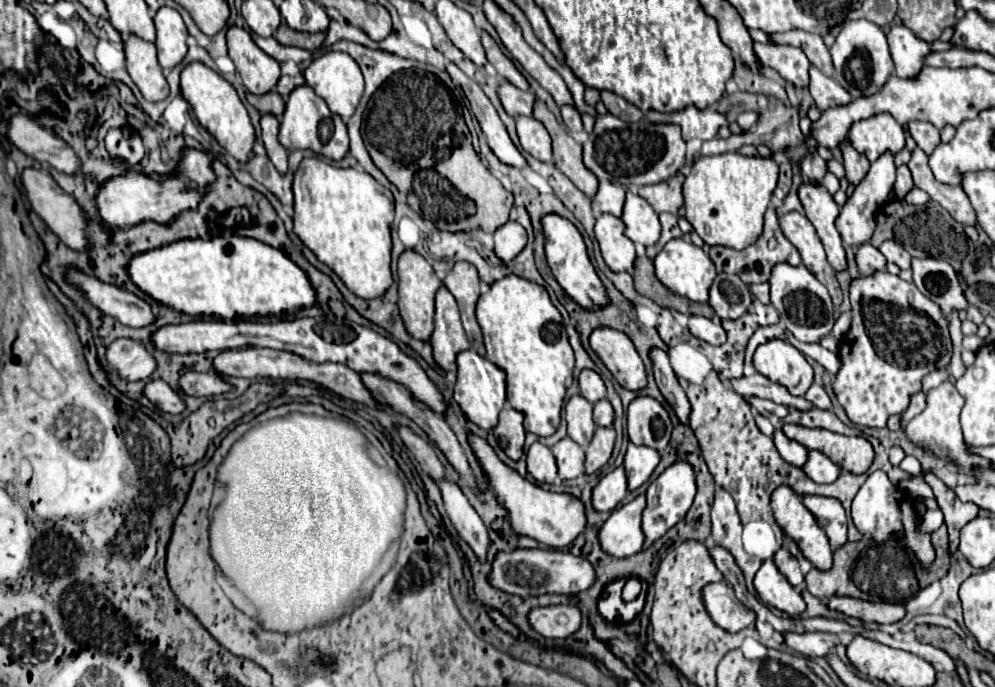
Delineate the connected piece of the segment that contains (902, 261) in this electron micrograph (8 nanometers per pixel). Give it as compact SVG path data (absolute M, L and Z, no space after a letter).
M883 242L879 246L879 252L893 264L897 264L901 270L907 270L911 268L912 257L907 254L907 250L903 250L903 246L899 242Z

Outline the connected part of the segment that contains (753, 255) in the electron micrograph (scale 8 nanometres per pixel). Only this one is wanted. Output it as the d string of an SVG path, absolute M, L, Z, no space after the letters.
M769 206L769 210L765 212L765 232L761 234L761 238L755 244L747 246L745 250L733 250L733 248L727 248L727 246L711 246L709 256L711 256L717 272L737 274L747 286L769 282L769 276L771 276L771 270L773 270L775 264L781 264L781 262L787 262L791 266L799 266L801 264L801 256L799 256L797 248L783 236L783 232L779 228L779 222L777 222L773 206Z

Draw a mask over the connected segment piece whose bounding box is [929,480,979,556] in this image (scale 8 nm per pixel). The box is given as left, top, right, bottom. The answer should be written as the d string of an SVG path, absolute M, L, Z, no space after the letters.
M929 480L929 486L933 488L935 492L935 498L937 498L937 504L941 508L941 512L945 514L945 526L949 530L949 556L953 556L957 552L957 546L959 546L959 530L961 526L965 526L969 520L973 520L979 512L979 506L975 506L973 502L967 502L963 504L953 490L949 490L943 482L931 482Z

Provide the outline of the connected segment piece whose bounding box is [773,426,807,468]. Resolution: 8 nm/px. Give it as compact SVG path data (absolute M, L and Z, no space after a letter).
M779 426L775 428L773 442L775 442L775 448L777 448L779 456L781 456L785 462L789 462L789 464L793 464L793 466L799 466L799 468L803 466L803 458L807 458L807 448L801 446L799 442L787 438Z

